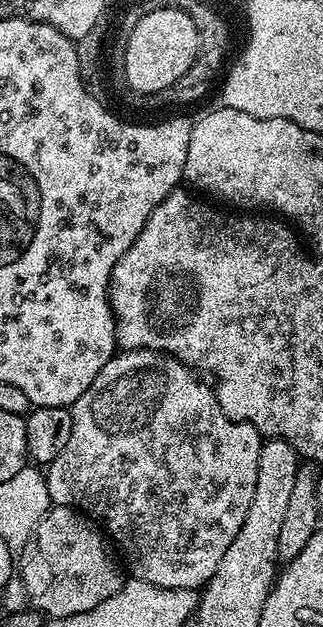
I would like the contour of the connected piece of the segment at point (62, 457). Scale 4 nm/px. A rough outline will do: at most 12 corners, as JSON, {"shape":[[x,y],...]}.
{"shape":[[162,351],[72,404],[51,502],[131,578],[203,588],[262,436]]}

